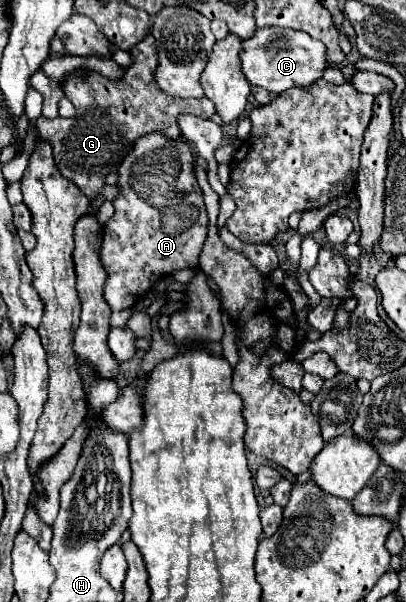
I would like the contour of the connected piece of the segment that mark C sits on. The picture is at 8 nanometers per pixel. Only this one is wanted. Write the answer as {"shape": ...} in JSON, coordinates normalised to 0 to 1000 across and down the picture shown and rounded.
{"shape":[[[692,45],[633,48],[618,65],[599,68],[594,85],[599,121],[623,145],[648,145],[672,158],[687,158],[717,145],[756,145],[796,125],[800,115],[800,78],[766,65],[746,51],[717,51]]]}

